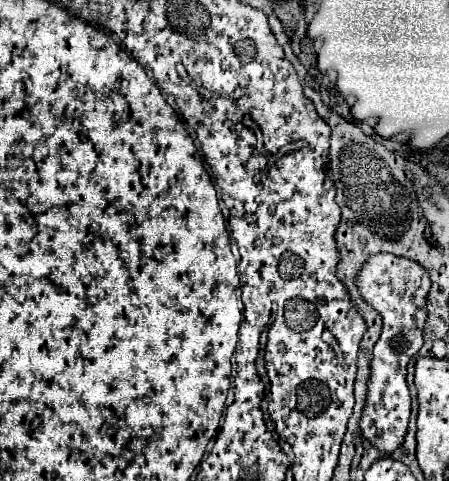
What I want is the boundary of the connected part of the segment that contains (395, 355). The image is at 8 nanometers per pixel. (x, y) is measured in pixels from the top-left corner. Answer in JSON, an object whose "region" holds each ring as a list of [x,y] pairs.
{"region":[[[392,253],[372,255],[358,273],[358,289],[366,303],[374,307],[382,319],[382,335],[374,345],[370,361],[370,379],[366,383],[366,403],[360,415],[360,431],[378,451],[390,455],[406,437],[410,419],[410,391],[406,385],[406,365],[422,347],[422,331],[426,323],[428,271],[410,259],[400,259]]]}

